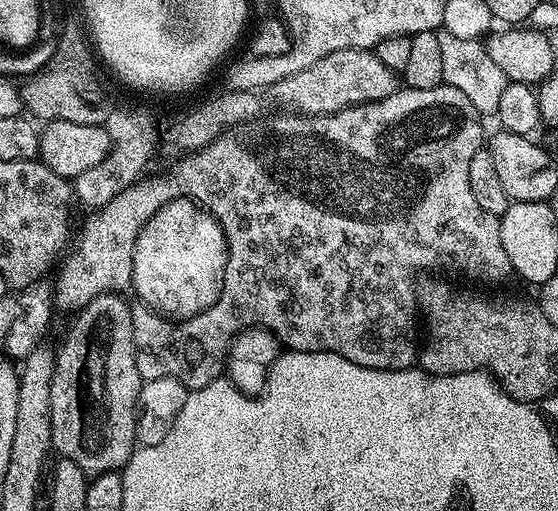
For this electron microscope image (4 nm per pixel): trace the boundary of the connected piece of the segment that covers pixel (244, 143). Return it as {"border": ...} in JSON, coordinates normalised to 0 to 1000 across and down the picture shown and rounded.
{"border":[[[794,162],[781,168],[774,176],[746,176],[744,172],[715,170],[711,180],[695,184],[695,192],[681,192],[674,200],[659,200],[658,204],[640,204],[629,211],[618,211],[608,219],[590,219],[584,227],[556,227],[543,223],[532,215],[505,215],[500,227],[478,225],[475,231],[457,231],[452,235],[437,235],[430,243],[418,243],[412,250],[403,250],[384,274],[364,284],[362,290],[346,292],[339,301],[326,301],[319,315],[306,325],[299,337],[290,337],[285,344],[269,344],[271,341],[256,342],[237,364],[229,364],[222,372],[215,372],[215,380],[208,380],[197,395],[185,401],[183,407],[170,407],[159,417],[161,425],[147,438],[147,448],[140,454],[140,464],[133,470],[133,479],[118,493],[118,503],[104,517],[104,548],[111,554],[111,564],[104,564],[93,571],[93,595],[99,605],[104,603],[111,611],[125,611],[124,614],[138,614],[147,605],[158,599],[158,591],[165,591],[181,579],[199,575],[219,575],[226,564],[233,562],[237,536],[237,505],[238,485],[244,481],[246,462],[251,458],[254,444],[289,411],[294,401],[310,391],[335,387],[358,401],[366,411],[389,429],[392,442],[403,458],[407,477],[407,517],[400,540],[401,581],[398,593],[391,595],[391,607],[401,607],[401,661],[418,665],[432,644],[453,642],[468,638],[480,648],[489,650],[496,658],[502,673],[511,677],[522,689],[600,689],[616,701],[624,701],[624,708],[638,708],[654,720],[679,720],[681,724],[717,724],[719,720],[744,718],[746,706],[753,697],[753,681],[746,671],[742,675],[742,611],[746,618],[746,548],[742,556],[740,532],[747,524],[778,524],[783,517],[792,517],[797,509],[806,509],[806,517],[821,532],[830,532],[835,540],[844,540],[849,548],[900,548],[909,538],[916,538],[918,526],[910,513],[910,497],[903,497],[903,481],[896,474],[896,429],[891,423],[875,419],[867,411],[860,411],[860,403],[853,395],[853,387],[846,387],[846,364],[839,358],[839,323],[846,319],[846,301],[853,301],[853,294],[867,288],[867,266],[864,274],[864,235],[866,221],[853,215],[853,207],[846,207],[846,200],[839,200],[837,188],[824,184],[824,176],[817,176],[808,164]]]}

